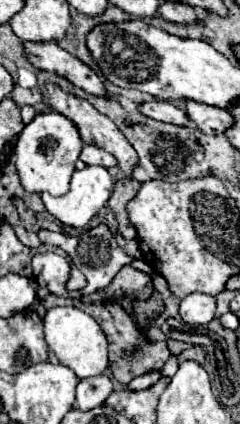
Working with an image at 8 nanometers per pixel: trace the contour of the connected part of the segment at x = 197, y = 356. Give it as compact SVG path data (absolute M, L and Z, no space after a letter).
M192 346L192 348L184 350L178 358L180 358L180 360L194 360L194 362L198 362L198 364L204 364L204 350L202 350L200 346Z

